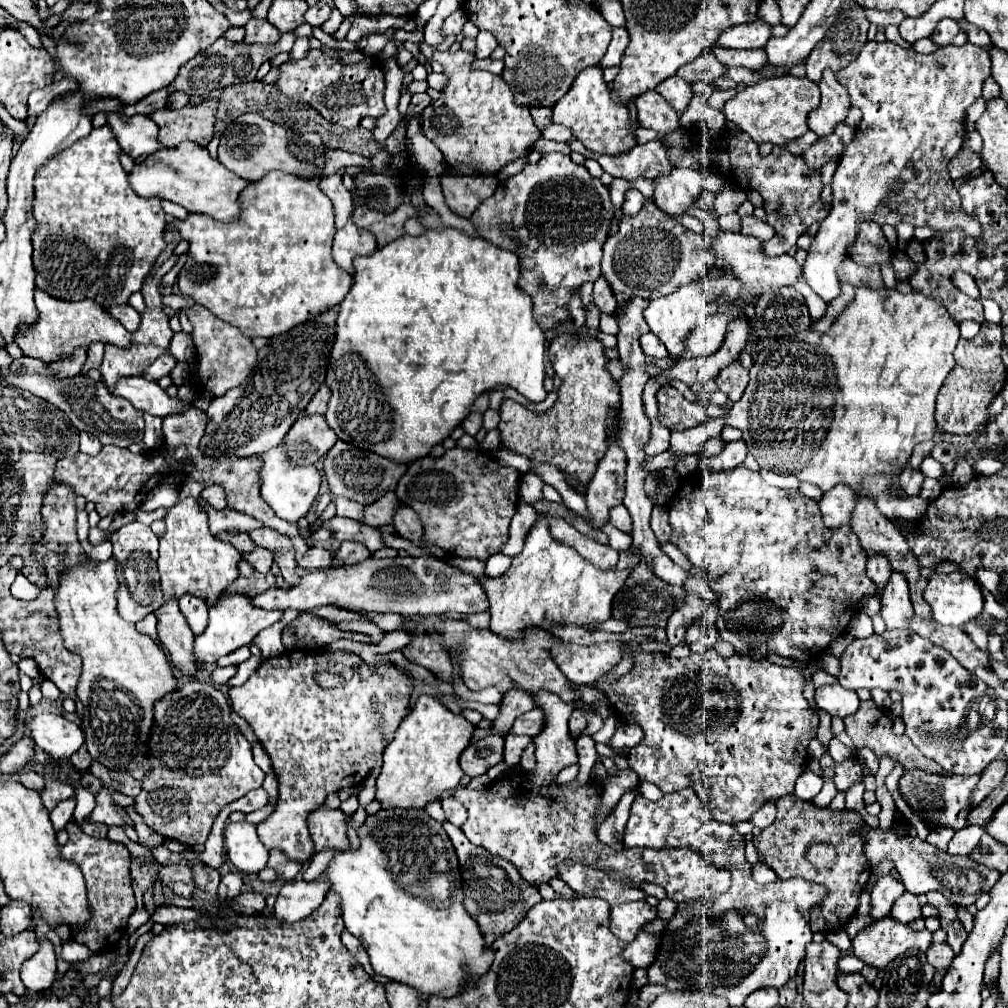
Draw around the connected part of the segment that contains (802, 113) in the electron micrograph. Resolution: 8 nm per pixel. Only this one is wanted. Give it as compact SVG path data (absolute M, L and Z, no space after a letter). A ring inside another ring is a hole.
M772 77L762 79L756 85L742 89L736 97L732 97L724 113L730 123L734 123L740 131L748 133L754 143L772 143L776 147L784 147L786 143L802 137L808 131L806 119L808 113L818 109L820 105L820 89L814 81L806 77Z

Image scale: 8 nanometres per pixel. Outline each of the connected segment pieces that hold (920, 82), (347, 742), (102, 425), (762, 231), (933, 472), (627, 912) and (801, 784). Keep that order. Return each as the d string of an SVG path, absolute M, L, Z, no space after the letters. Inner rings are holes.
M868 41L864 45L864 49L860 51L860 55L846 67L842 69L836 79L840 85L844 85L848 89L848 95L850 95L850 101L854 107L860 107L862 111L862 123L860 127L856 129L856 135L852 139L852 143L848 145L842 161L838 163L836 167L836 173L834 173L834 179L832 179L832 191L834 191L834 201L832 201L832 209L830 209L830 215L820 223L820 229L818 233L814 235L812 239L812 245L808 249L808 259L804 263L804 277L806 277L806 283L824 299L824 301L832 301L834 297L840 295L840 285L838 285L838 265L848 257L850 253L850 245L854 243L854 237L858 237L858 225L862 221L872 221L872 223L878 223L878 225L898 225L898 223L910 223L914 227L930 227L934 231L952 231L952 229L960 229L964 231L968 237L972 239L980 239L982 235L982 227L978 223L976 217L968 215L964 209L962 209L962 203L960 203L960 195L958 191L954 189L954 183L948 175L948 161L958 153L958 149L962 147L964 139L966 139L966 127L964 127L964 117L966 117L966 109L982 95L982 85L984 81L990 77L990 55L986 49L982 47L976 47L972 43L966 43L962 47L940 47L936 53L932 55L920 55L916 51L908 51L908 49L902 49L900 45L896 43L890 43L890 41L884 41L884 43L878 43L878 41Z
M292 649L276 657L266 659L250 679L240 687L230 687L230 705L232 709L248 721L254 735L266 749L272 759L272 767L280 785L280 795L274 813L258 825L260 841L268 849L282 849L290 859L304 863L310 859L310 833L306 819L308 815L324 805L324 799L332 791L348 789L360 785L374 767L382 765L382 753L392 741L394 731L398 729L402 717L410 713L410 695L412 695L412 677L406 671L398 669L392 663L384 663L378 669L372 669L364 659L350 651L310 651L310 649ZM318 671L342 673L346 687L344 689L322 689L314 683Z
M20 357L12 363L10 375L2 375L2 379L10 381L12 385L32 391L34 395L46 399L48 403L62 409L72 425L78 431L88 431L100 439L102 445L116 445L116 447L130 447L132 443L142 441L142 429L144 429L144 413L134 409L126 399L110 395L106 385L102 381L88 381L84 377L72 377L72 379L56 379L50 371L46 371L46 363L40 359Z
M750 215L750 217L742 217L742 233L758 237L762 241L770 241L776 231L774 231L772 225L768 225L768 223L756 219L754 215Z
M930 455L922 461L922 465L920 465L920 469L922 469L922 473L926 475L926 477L934 477L934 479L940 479L940 475L942 475L942 465L938 465L938 461L934 461Z
M646 901L614 905L612 913L610 913L610 921L612 921L610 929L618 939L630 943L632 937L636 937L640 933L640 929L654 919L658 919L656 909L650 907Z
M806 765L804 773L796 781L796 791L794 793L800 799L804 799L804 801L812 801L818 795L818 791L822 789L822 785L824 785L824 779L818 777L818 775L814 775L812 769Z

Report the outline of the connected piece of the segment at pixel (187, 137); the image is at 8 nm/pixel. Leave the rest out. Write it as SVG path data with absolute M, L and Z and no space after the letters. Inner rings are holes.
M210 99L202 105L186 105L178 111L160 109L154 115L154 123L160 127L160 141L164 147L178 147L182 141L194 141L206 147L214 135L218 101Z

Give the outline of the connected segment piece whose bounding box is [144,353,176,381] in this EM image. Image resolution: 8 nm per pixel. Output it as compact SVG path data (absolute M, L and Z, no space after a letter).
M166 353L166 355L158 357L158 359L156 359L148 369L146 369L144 377L150 379L150 381L158 381L160 377L170 375L170 371L174 369L174 365L176 365L176 359L174 359L170 353Z

